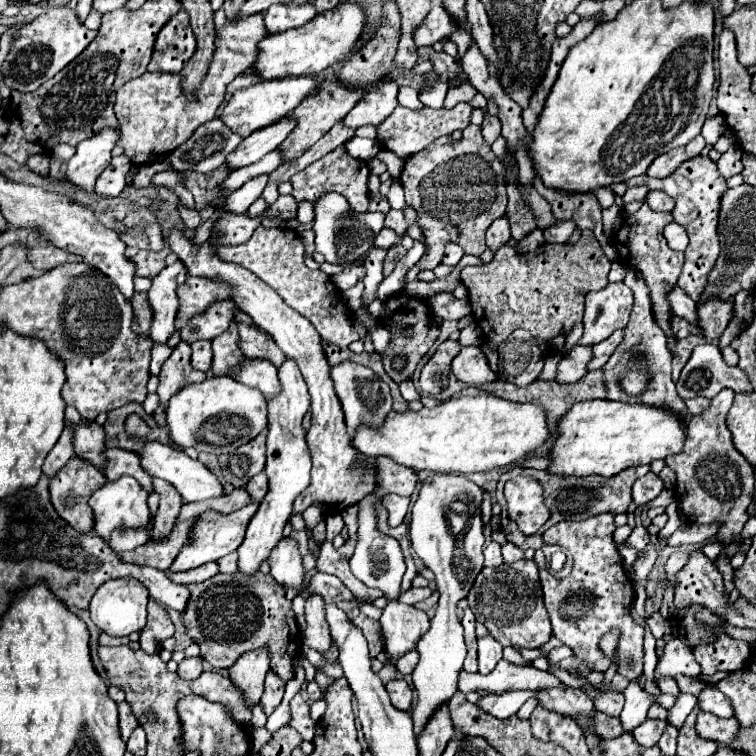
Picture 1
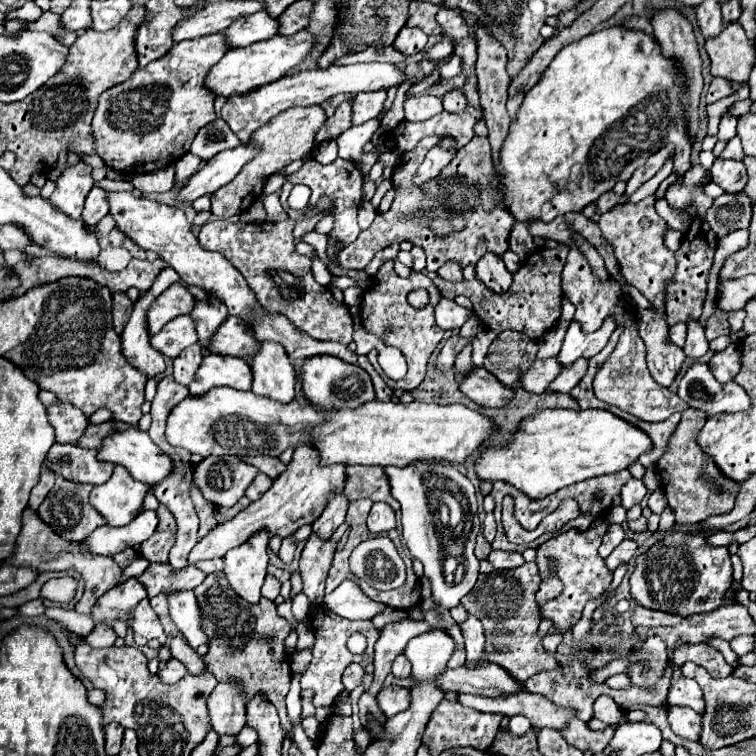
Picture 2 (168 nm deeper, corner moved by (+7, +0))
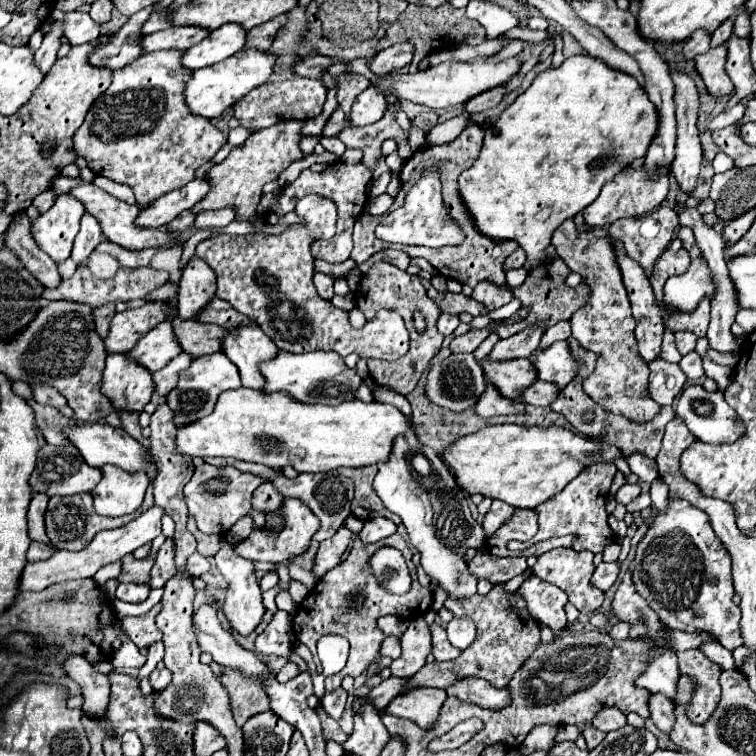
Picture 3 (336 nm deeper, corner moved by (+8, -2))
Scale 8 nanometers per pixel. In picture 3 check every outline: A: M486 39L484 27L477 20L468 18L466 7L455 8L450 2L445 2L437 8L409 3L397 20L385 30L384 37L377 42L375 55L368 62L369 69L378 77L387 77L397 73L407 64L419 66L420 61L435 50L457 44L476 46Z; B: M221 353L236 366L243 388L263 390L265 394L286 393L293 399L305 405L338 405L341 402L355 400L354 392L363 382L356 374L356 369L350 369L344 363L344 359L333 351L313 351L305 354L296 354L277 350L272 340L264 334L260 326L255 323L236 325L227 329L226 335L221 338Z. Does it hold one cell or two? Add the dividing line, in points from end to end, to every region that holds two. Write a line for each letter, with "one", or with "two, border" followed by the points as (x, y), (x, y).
A: two, border (375, 53), (388, 45), (406, 41), (412, 47), (411, 64)
B: two, border (278, 350), (274, 355), (263, 360), (258, 365), (259, 374), (263, 380), (262, 389)

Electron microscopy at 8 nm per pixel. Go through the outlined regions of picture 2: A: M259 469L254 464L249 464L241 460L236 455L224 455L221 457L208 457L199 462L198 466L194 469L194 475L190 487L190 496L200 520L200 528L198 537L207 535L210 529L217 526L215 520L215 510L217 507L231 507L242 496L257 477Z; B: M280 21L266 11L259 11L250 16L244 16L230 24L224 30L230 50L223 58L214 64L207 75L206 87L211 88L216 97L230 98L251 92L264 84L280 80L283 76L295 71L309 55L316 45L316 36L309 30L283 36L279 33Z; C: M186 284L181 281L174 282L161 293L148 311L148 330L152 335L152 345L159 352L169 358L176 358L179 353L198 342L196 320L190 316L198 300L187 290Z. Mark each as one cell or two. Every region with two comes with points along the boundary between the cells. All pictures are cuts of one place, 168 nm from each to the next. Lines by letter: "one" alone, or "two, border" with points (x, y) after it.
A: two, border (193, 478), (201, 493), (216, 507)
B: two, border (277, 34), (249, 45), (230, 47)
C: two, border (189, 314), (176, 315), (152, 335)

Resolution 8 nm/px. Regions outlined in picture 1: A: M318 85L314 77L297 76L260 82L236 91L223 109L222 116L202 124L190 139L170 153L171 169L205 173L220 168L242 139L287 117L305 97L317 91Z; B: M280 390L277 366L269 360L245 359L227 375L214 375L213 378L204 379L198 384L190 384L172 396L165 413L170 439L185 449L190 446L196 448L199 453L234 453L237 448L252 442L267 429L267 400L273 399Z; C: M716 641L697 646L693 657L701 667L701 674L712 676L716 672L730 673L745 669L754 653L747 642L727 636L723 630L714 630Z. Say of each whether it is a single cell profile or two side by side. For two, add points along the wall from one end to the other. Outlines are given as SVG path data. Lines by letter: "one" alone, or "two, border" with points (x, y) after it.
A: two, border (219, 118), (231, 129), (243, 138)
B: two, border (226, 376), (232, 377), (249, 387), (256, 388), (266, 400)
C: one

